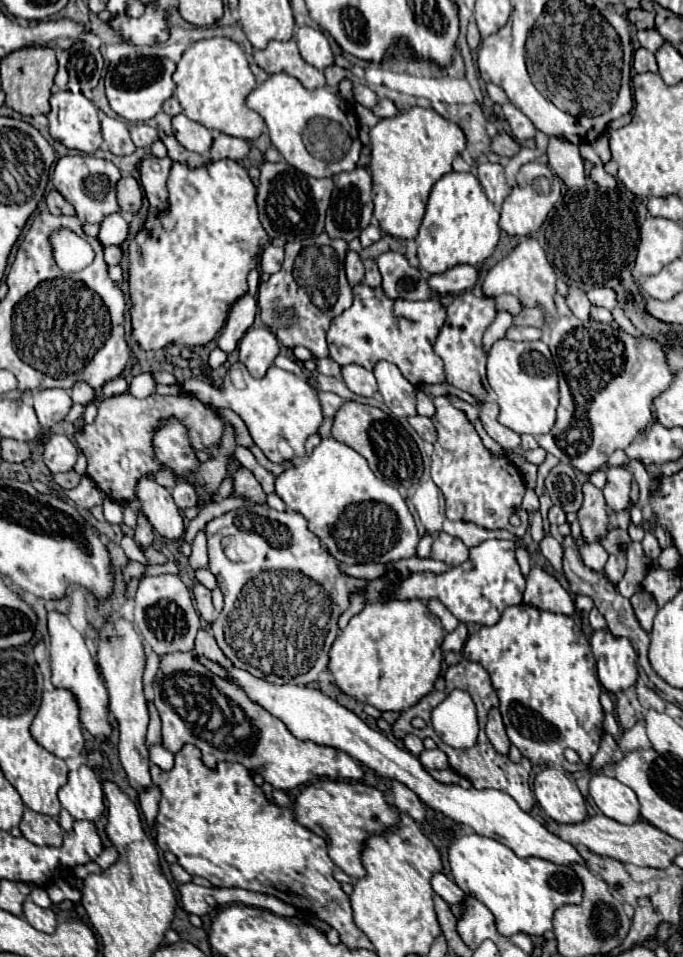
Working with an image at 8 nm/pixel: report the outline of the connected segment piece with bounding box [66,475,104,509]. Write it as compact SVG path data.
M84 475L80 485L72 491L66 491L66 495L76 503L76 507L84 507L84 509L92 509L94 505L102 505L104 501L104 493L96 487L96 483Z

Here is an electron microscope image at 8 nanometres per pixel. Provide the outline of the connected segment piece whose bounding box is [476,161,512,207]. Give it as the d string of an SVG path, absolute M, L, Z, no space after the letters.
M482 163L478 165L478 173L476 177L480 179L488 199L500 207L504 203L504 199L510 195L510 185L506 183L506 177L504 177L504 167L502 165L494 165L494 163Z

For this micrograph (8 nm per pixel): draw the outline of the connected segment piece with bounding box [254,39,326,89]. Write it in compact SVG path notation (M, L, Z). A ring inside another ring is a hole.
M270 41L266 49L254 51L254 63L260 65L266 73L286 73L296 77L306 89L318 89L326 85L324 73L308 65L300 53L296 41Z

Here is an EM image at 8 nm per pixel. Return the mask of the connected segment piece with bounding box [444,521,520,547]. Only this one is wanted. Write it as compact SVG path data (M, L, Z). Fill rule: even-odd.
M444 521L444 531L460 537L464 541L466 547L476 547L482 541L488 539L510 539L510 541L520 541L514 533L510 531L490 531L490 529L482 529L474 523L462 523L462 521Z

